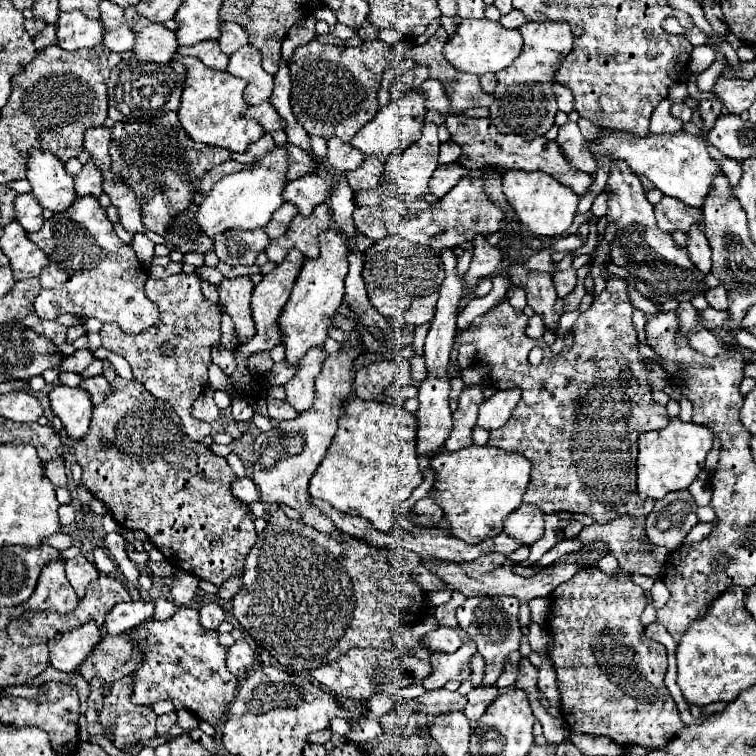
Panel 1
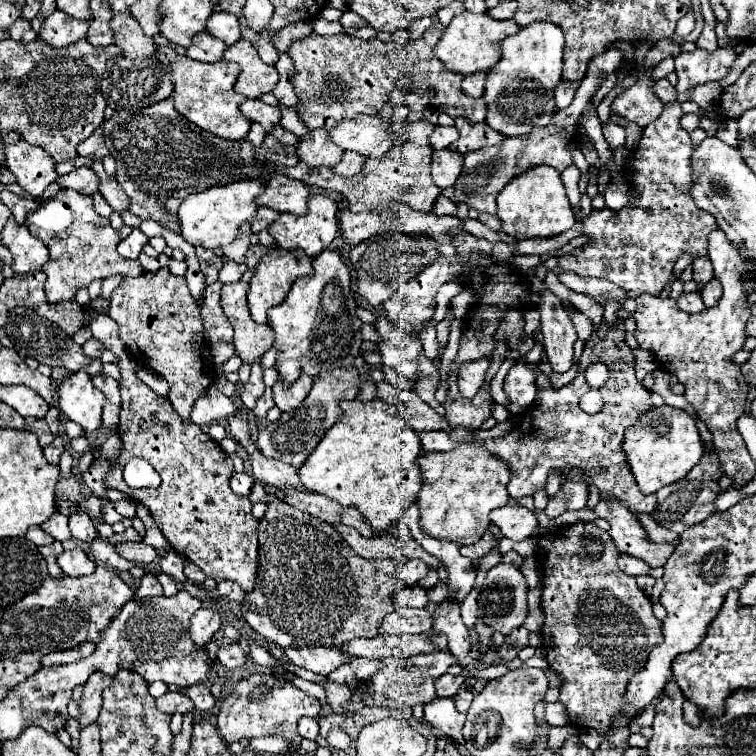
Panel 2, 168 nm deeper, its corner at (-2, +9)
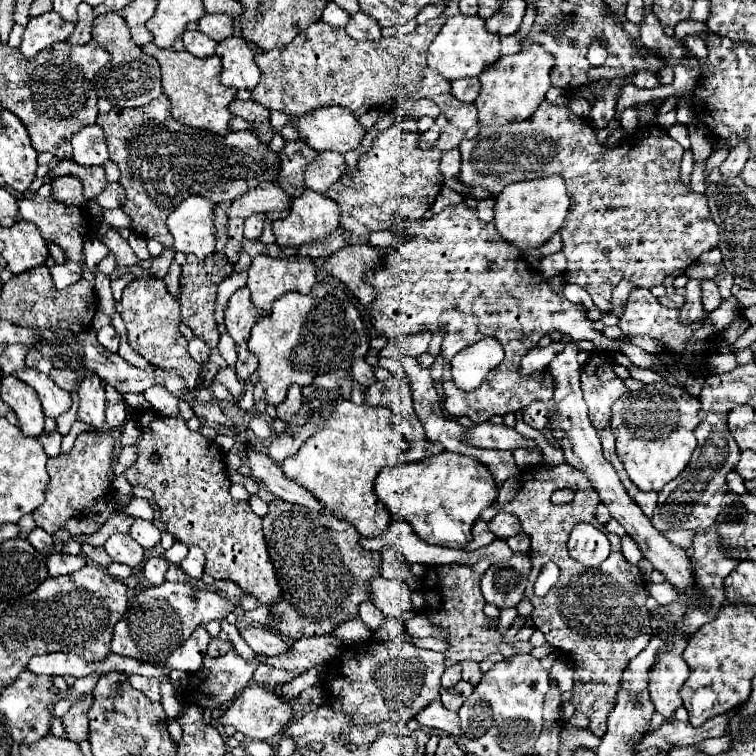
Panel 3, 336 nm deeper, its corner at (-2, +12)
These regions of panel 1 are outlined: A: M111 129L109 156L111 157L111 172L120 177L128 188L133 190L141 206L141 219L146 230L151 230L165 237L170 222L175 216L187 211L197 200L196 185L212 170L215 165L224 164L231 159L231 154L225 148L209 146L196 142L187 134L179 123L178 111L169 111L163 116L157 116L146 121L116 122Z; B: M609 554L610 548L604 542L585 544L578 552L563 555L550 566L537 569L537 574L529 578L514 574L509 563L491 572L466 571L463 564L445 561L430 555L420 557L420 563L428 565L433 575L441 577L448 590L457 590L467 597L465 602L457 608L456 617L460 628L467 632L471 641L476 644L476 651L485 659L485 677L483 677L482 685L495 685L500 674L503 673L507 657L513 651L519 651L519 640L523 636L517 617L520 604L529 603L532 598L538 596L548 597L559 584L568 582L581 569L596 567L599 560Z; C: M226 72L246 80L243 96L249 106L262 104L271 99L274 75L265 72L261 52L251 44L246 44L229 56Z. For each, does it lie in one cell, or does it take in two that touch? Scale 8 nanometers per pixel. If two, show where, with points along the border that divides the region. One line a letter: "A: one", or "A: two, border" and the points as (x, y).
A: one
B: two, border (467, 598), (486, 594), (512, 595), (520, 603)
C: one

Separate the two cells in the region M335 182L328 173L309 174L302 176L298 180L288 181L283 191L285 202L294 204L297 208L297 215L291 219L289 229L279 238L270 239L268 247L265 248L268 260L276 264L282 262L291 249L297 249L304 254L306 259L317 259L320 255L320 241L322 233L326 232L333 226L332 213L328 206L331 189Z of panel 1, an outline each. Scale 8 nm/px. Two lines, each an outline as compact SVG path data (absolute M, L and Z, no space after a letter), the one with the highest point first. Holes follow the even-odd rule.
M328 173L309 174L288 181L283 191L285 202L294 204L298 214L311 216L318 204L328 203L335 182Z
M328 203L318 204L311 216L297 213L283 236L270 239L264 250L268 260L279 264L291 249L301 251L306 259L317 259L320 255L321 235L332 226L332 213Z

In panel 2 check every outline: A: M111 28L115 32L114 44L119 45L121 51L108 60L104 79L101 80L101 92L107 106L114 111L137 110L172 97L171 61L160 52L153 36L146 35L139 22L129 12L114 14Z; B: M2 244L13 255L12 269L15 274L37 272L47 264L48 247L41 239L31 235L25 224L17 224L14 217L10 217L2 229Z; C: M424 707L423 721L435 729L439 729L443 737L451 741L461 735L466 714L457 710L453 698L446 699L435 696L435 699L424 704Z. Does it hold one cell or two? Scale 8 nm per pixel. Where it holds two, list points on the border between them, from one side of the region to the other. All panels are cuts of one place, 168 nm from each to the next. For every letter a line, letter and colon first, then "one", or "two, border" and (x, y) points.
A: one
B: one
C: one

